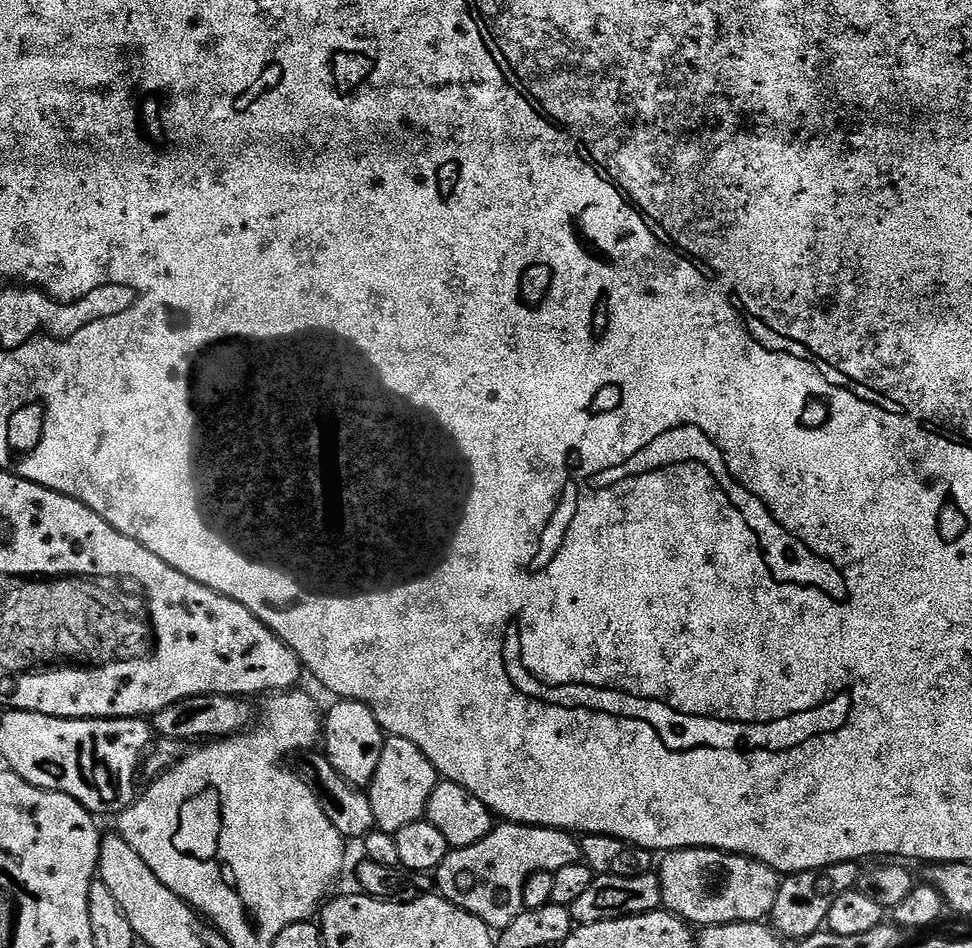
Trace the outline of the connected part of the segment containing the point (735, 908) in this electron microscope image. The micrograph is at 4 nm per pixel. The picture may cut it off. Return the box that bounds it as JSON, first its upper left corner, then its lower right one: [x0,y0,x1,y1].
[658,848,781,926]

